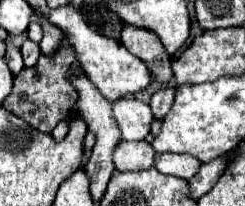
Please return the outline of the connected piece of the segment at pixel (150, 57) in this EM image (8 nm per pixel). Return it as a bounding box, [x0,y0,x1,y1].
[121,25,173,85]

